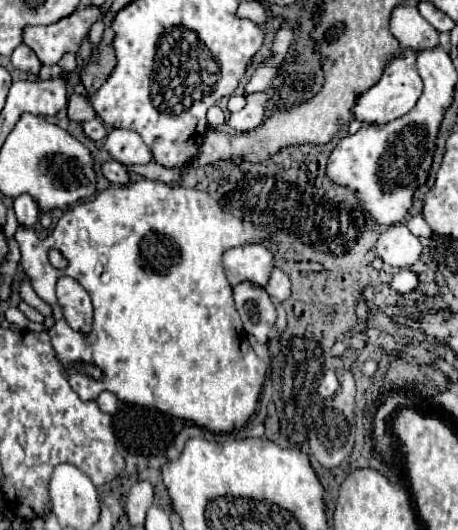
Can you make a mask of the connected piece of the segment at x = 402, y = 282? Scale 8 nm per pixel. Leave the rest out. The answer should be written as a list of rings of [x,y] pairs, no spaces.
[[[401,270],[399,272],[399,284],[397,284],[397,274],[391,278],[391,286],[397,292],[409,292],[413,288],[417,288],[419,284],[419,274],[411,272],[411,270]]]

